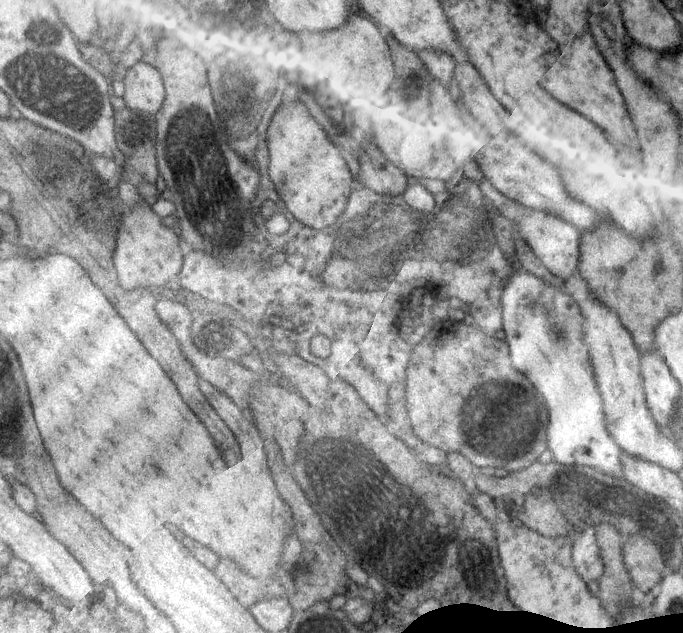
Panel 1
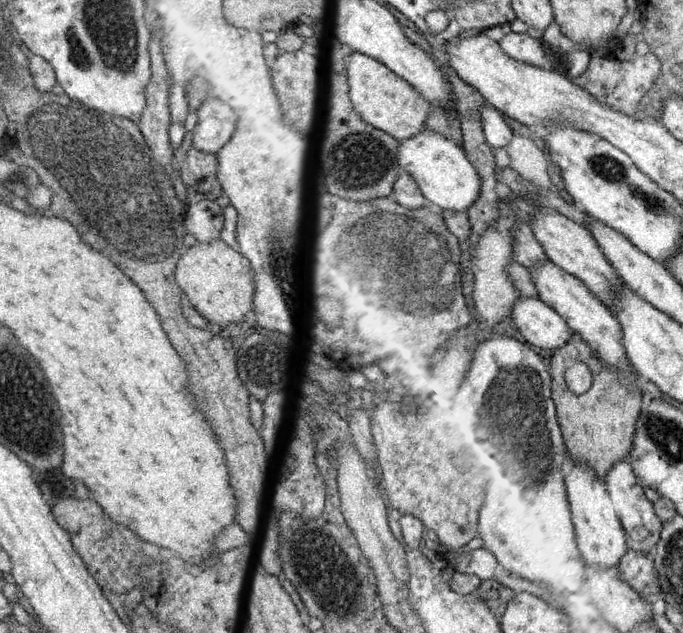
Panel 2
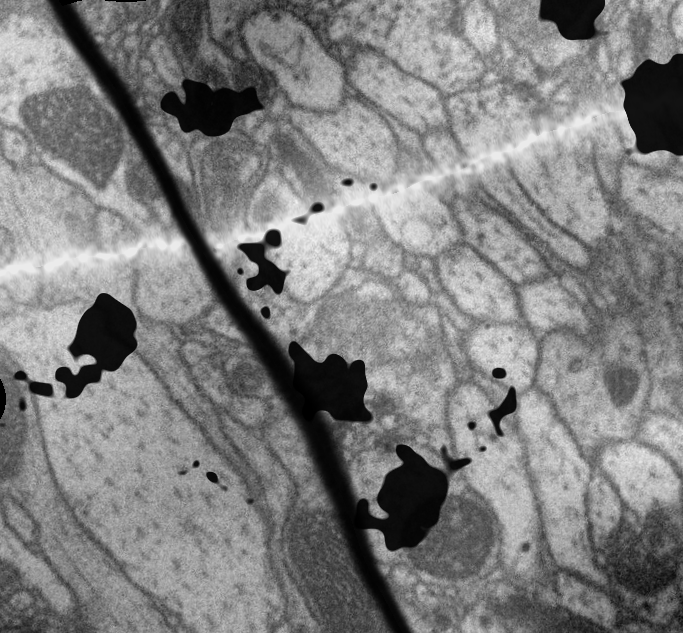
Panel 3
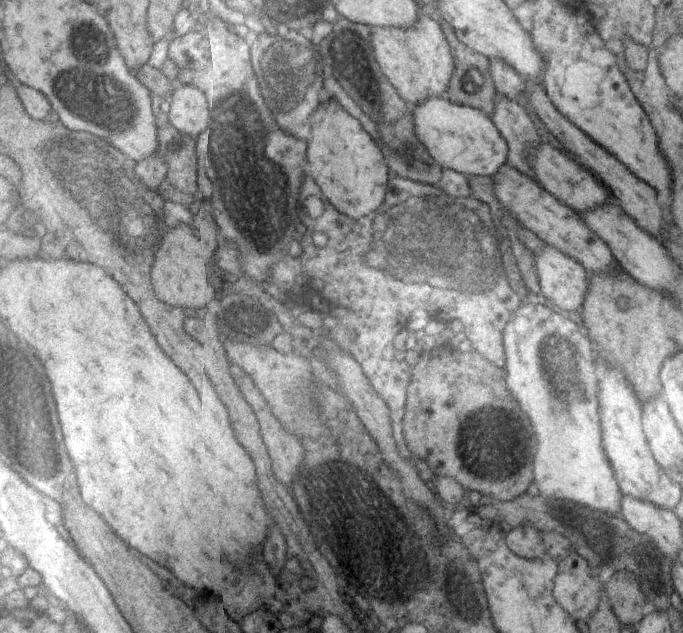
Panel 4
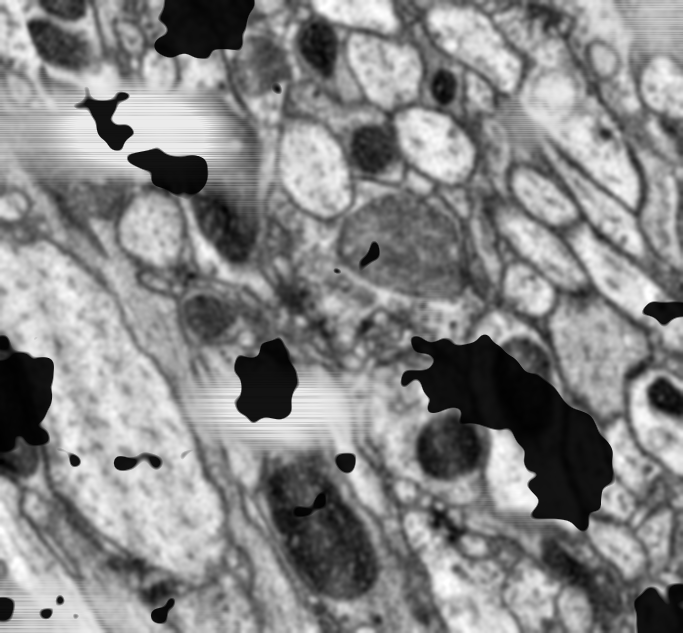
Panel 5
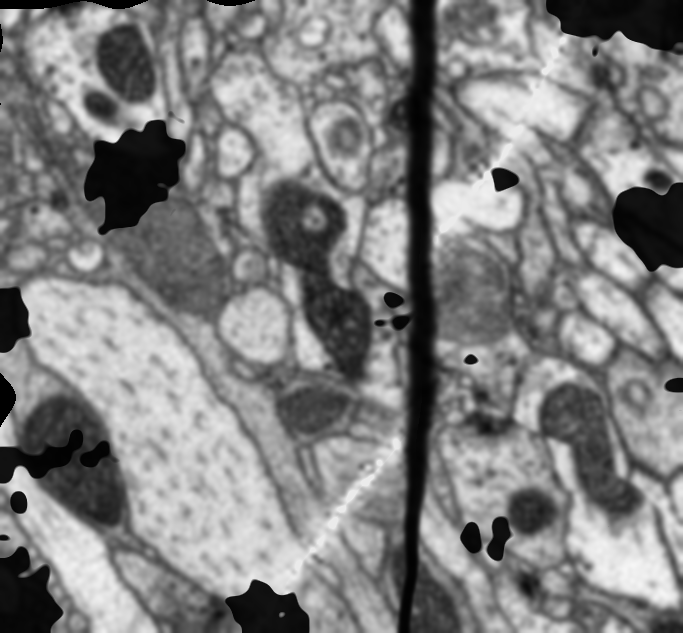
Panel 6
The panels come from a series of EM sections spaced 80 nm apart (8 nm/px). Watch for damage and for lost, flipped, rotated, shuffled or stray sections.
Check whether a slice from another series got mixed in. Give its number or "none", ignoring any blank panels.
none

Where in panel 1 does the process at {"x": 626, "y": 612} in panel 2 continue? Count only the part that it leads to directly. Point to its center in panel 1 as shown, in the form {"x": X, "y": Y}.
{"x": 653, "y": 479}

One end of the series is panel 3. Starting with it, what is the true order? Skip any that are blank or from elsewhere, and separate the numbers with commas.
3, 1, 4, 5, 6, 2

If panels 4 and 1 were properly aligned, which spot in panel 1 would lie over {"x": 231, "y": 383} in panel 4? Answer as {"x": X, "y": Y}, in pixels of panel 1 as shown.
{"x": 206, "y": 404}

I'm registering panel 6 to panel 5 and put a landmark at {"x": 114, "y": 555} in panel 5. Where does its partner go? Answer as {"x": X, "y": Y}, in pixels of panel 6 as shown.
{"x": 205, "y": 605}

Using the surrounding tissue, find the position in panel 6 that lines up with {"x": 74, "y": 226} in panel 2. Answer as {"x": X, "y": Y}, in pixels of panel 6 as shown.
{"x": 119, "y": 283}

